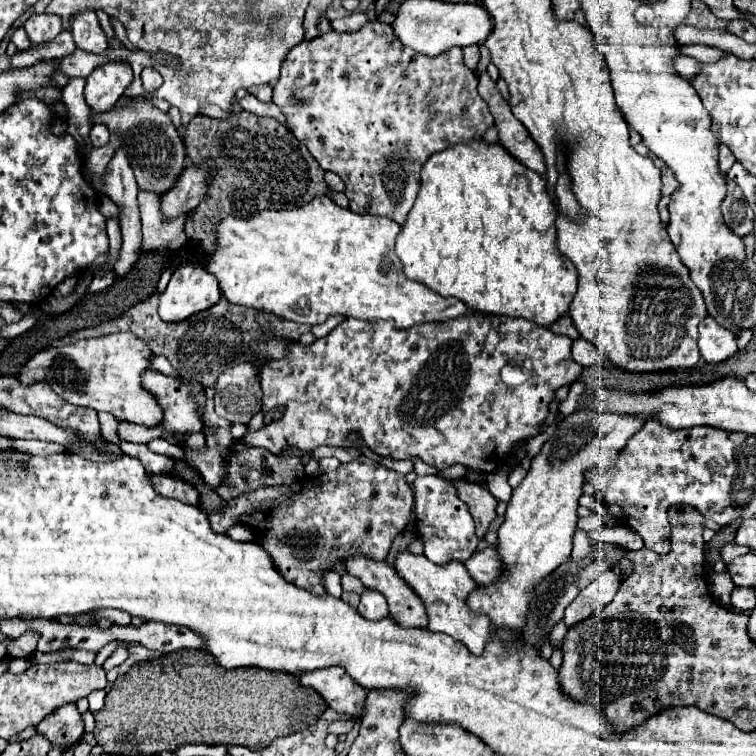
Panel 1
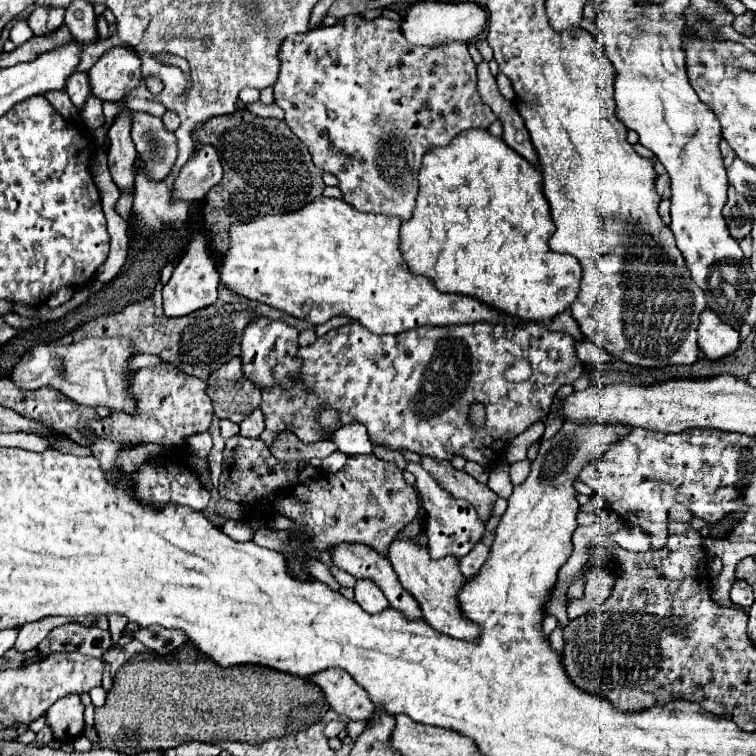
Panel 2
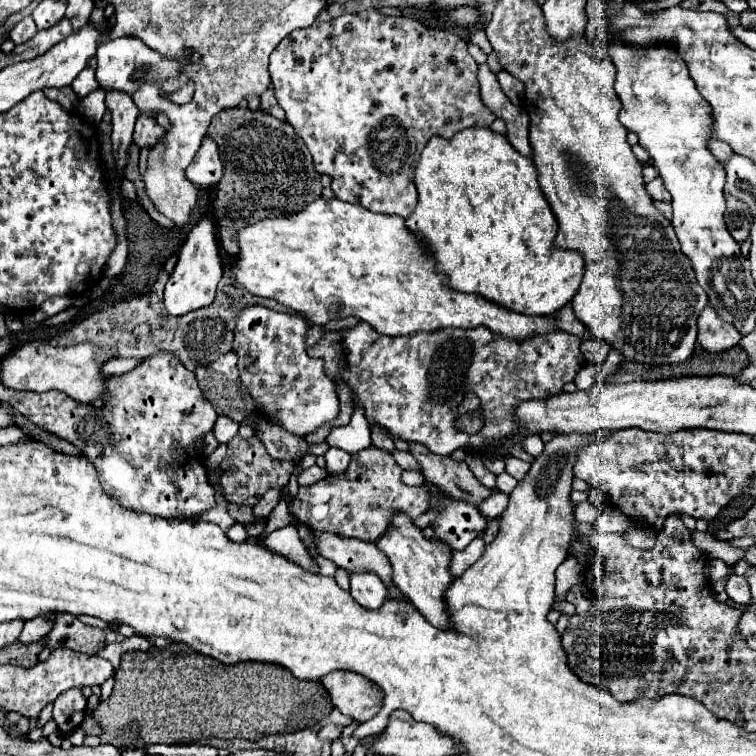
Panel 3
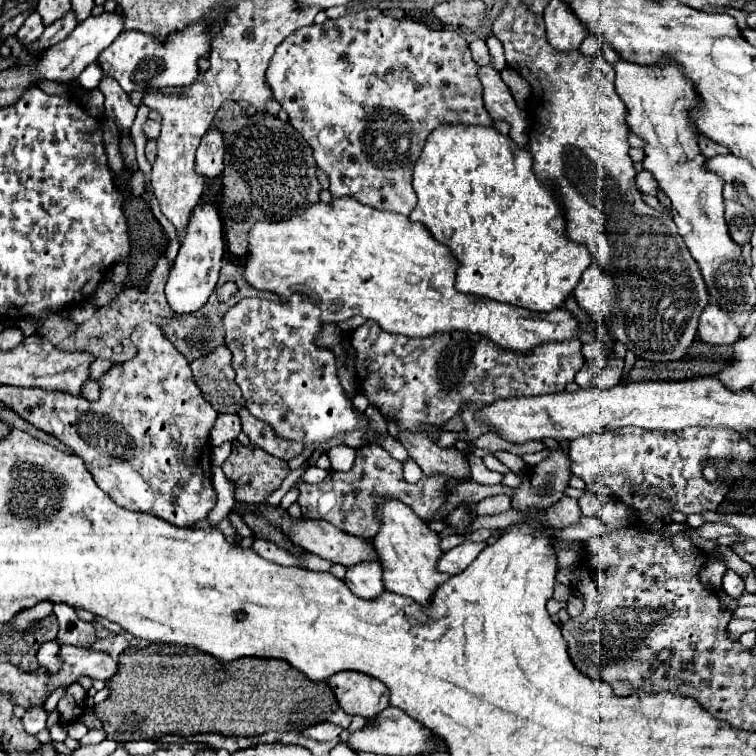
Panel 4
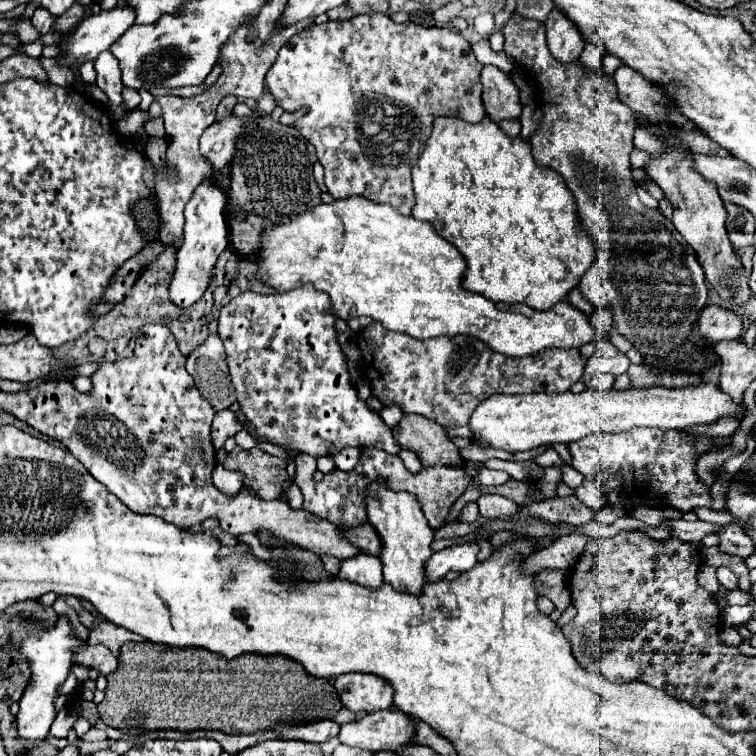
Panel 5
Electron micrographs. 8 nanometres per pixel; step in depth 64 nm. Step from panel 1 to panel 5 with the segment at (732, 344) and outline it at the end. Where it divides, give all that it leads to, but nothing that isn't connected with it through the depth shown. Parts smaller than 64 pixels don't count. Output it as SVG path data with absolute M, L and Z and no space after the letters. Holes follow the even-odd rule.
M704 306L698 318L698 332L712 344L722 340L738 340L744 334L738 314L720 306Z

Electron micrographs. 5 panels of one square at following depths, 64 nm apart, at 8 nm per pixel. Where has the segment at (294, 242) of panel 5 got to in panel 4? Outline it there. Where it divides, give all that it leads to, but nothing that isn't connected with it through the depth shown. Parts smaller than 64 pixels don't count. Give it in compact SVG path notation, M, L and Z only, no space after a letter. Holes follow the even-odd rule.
M334 198L332 202L324 204L324 202L316 202L312 204L308 210L304 210L304 214L288 218L288 220L280 220L280 222L260 222L254 224L254 228L248 232L248 256L246 256L246 264L244 264L244 280L256 288L256 290L268 290L278 294L280 298L288 300L292 294L300 294L306 300L312 300L314 304L318 304L320 308L320 320L334 324L352 316L364 316L366 320L374 320L384 332L390 334L402 334L402 336L410 336L410 338L424 338L424 336L432 336L438 332L454 332L454 330L462 330L462 332L478 332L484 334L488 340L492 340L496 346L500 348L510 348L516 352L530 352L534 346L544 344L544 342L554 342L554 340L570 340L570 338L578 338L580 336L580 328L578 322L562 308L556 308L552 312L530 312L518 306L508 306L508 304L500 304L494 300L486 300L480 296L472 296L472 294L462 294L454 288L454 272L456 272L456 260L452 260L452 254L448 252L446 246L442 246L440 242L436 242L428 230L418 224L418 222L410 222L406 216L396 214L396 212L386 212L386 210L376 210L372 206L360 204L358 200L352 198Z

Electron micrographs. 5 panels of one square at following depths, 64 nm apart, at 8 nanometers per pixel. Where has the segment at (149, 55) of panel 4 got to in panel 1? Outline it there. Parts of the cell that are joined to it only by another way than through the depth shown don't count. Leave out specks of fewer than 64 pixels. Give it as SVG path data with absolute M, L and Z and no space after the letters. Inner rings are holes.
M110 62L96 68L86 78L84 100L92 112L102 114L114 108L118 98L124 94L126 86L132 82L132 70L124 62Z

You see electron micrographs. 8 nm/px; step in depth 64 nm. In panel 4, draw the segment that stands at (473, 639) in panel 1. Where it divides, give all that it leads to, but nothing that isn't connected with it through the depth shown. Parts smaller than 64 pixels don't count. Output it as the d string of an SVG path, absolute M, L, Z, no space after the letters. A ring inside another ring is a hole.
M384 500L378 508L378 516L382 524L372 542L380 562L384 564L386 590L408 596L418 604L428 604L428 600L432 600L432 592L436 592L436 588L451 577L436 570L436 560L444 554L440 550L440 536L430 532L428 524L398 500Z

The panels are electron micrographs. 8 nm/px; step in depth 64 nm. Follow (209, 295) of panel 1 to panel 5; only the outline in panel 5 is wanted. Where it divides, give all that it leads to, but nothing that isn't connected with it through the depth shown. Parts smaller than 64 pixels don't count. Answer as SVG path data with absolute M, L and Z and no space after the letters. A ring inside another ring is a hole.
M204 180L204 184L198 186L194 198L186 206L184 242L176 252L176 270L170 282L170 300L180 308L190 308L204 296L206 288L210 286L216 260L220 252L228 248L228 226L224 218L226 202L228 202L226 194L210 180Z

